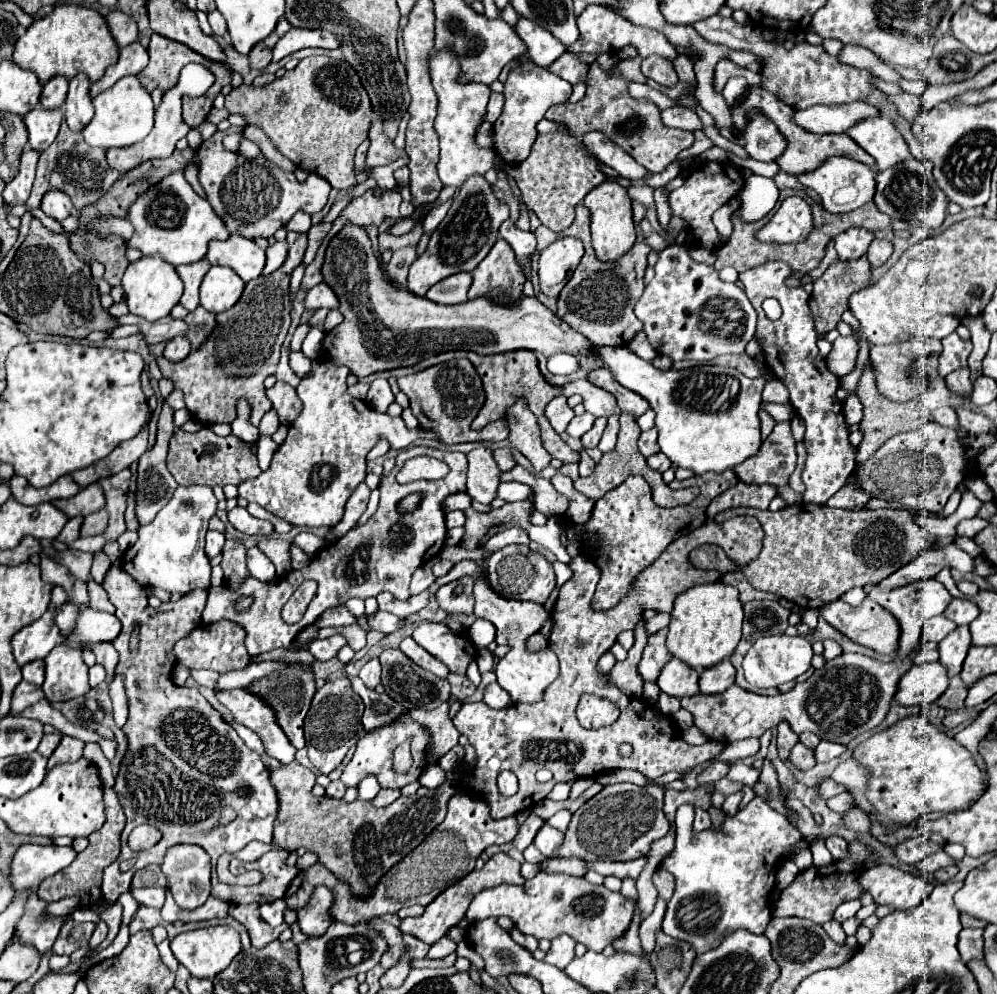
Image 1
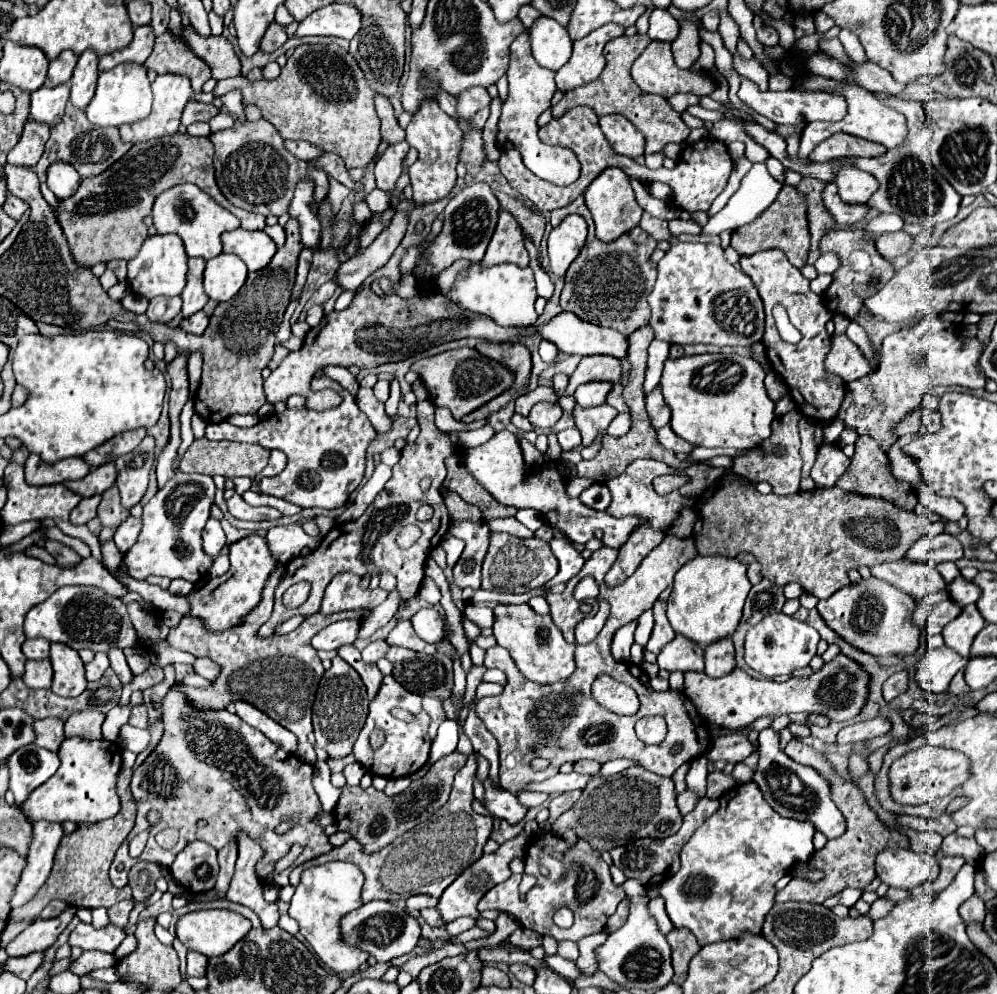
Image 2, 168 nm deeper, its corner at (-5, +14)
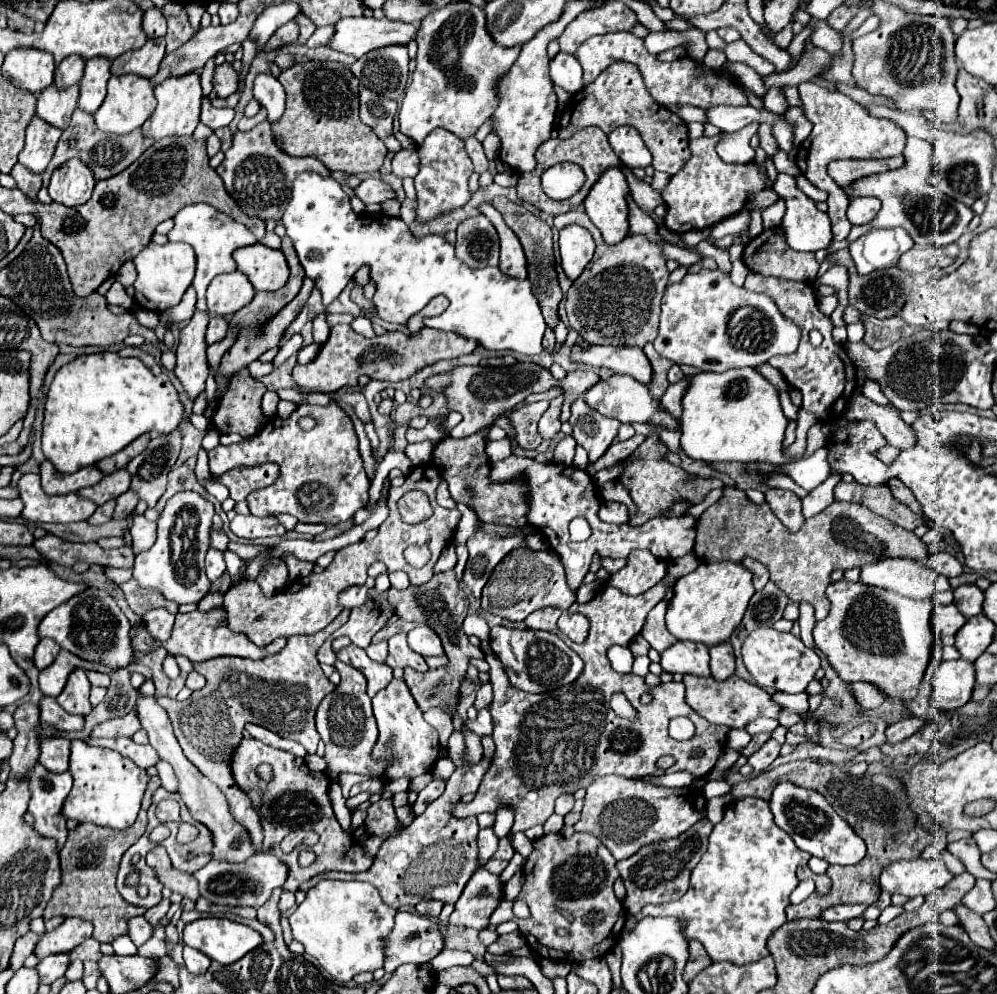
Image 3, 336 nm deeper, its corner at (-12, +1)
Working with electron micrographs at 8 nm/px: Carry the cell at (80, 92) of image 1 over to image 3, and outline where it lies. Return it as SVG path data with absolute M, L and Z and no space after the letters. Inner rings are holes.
M94 57L86 61L84 77L80 83L78 107L90 115L98 111L106 97L106 83L110 79L110 61L106 57Z

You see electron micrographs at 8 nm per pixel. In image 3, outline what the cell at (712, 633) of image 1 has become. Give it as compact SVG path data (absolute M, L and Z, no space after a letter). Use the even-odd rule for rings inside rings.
M730 561L700 563L696 571L676 581L674 597L668 603L666 627L680 641L704 643L708 647L724 643L742 623L742 617L752 595L754 595L752 573L744 565Z

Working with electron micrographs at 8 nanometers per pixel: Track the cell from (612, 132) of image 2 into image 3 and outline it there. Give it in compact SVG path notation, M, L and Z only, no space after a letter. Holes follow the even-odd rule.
M618 127L608 135L610 147L622 159L622 163L630 169L634 167L648 167L652 155L644 145L640 133L634 127Z

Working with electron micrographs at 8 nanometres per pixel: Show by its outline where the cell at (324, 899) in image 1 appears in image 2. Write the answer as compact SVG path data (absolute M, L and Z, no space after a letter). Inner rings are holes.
M327 862L323 866L313 866L303 872L301 882L297 884L289 904L289 916L297 920L299 932L305 936L313 952L323 960L327 968L341 976L357 972L359 966L369 958L369 954L363 952L361 948L347 944L341 934L341 918L363 906L361 902L363 882L365 882L363 872L351 862Z

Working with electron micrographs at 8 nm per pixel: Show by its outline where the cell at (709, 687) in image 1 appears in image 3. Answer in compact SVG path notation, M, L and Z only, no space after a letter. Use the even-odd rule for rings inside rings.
M720 643L710 647L710 669L712 669L712 677L716 681L726 681L728 677L734 675L734 651L732 645Z

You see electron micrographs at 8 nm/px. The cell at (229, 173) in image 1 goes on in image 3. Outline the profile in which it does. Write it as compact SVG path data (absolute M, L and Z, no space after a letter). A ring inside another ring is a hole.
M268 121L258 123L252 131L236 131L232 147L226 151L226 157L216 171L222 177L230 197L246 215L258 217L262 221L274 219L276 223L282 221L286 203L290 203L290 189L300 173L310 171L320 173L322 177L332 175L330 169L314 157L290 157L282 149L278 149Z

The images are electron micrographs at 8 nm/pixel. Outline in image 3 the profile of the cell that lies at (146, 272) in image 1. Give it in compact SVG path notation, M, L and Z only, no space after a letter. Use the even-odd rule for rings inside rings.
M150 243L134 259L134 263L138 269L138 279L134 283L136 303L148 311L164 311L168 307L178 305L184 291L192 285L196 259L194 259L194 249L190 249L190 245L186 243L166 243L166 245Z

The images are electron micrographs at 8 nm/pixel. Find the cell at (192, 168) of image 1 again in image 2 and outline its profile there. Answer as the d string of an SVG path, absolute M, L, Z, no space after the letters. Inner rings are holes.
M237 228L225 232L221 240L223 240L223 252L237 254L247 264L249 272L265 268L277 252L275 242L265 232L249 232Z

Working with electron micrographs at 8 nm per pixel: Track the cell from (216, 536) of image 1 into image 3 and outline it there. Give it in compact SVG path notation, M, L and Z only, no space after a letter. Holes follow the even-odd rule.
M210 547L208 555L206 555L206 575L210 577L210 581L216 581L224 571L226 571L224 553L220 549Z

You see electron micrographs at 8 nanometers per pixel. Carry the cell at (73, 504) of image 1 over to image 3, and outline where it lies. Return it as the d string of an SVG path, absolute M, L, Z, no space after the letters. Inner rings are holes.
M120 469L116 473L104 475L104 479L98 485L94 485L90 489L80 489L78 495L94 501L96 505L102 505L102 503L126 493L128 487L130 487L130 473L126 473L126 469Z

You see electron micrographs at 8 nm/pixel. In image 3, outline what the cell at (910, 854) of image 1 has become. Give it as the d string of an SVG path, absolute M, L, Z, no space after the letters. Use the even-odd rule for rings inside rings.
M944 851L944 853L942 853L940 861L942 861L942 863L944 863L944 865L954 873L954 875L960 875L960 873L964 871L964 865L962 865L954 855L950 855L948 851Z

